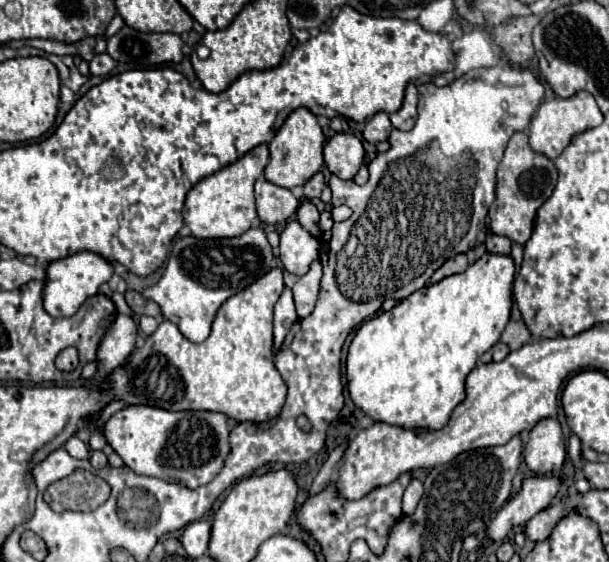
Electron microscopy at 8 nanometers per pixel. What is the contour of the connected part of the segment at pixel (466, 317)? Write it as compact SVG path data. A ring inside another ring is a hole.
M484 252L484 256L464 272L442 278L428 288L424 286L424 290L416 290L392 310L362 322L350 342L346 358L348 392L354 404L378 422L404 428L442 428L448 422L450 412L464 400L466 376L476 366L478 358L500 340L500 334L510 320L512 280L512 256Z

